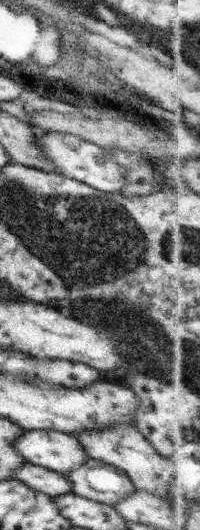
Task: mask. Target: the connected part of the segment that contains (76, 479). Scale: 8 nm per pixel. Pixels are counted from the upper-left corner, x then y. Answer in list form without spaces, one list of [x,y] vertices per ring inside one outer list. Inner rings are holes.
[[[87,458],[62,476],[77,497],[111,507],[135,490],[130,479],[120,469],[91,458]]]

